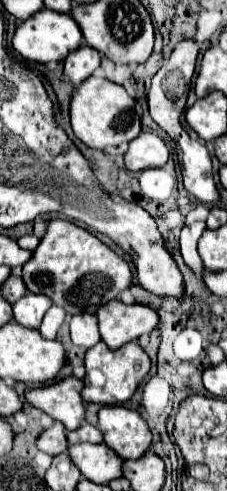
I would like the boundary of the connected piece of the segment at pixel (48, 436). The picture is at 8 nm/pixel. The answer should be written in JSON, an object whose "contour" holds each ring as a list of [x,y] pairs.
{"contour":[[[55,422],[51,428],[41,432],[41,436],[37,438],[37,448],[51,454],[51,456],[57,456],[59,452],[65,452],[67,450],[65,426],[61,422]]]}

